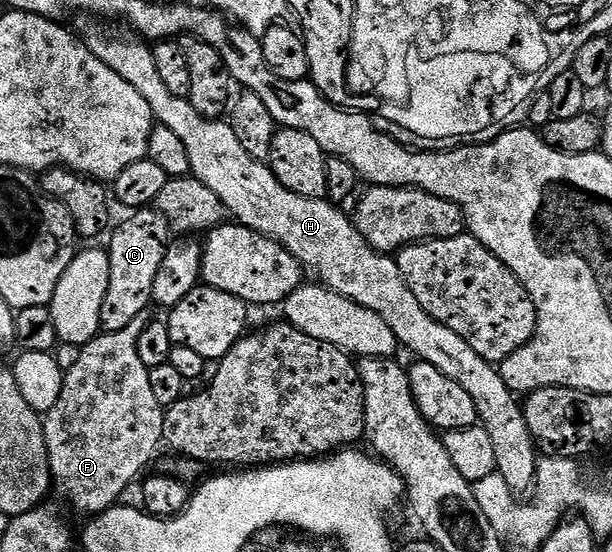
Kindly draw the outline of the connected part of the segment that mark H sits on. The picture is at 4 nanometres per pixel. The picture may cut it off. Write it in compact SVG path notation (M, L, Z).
M86 21L80 30L80 38L86 47L108 69L120 73L152 109L157 122L168 125L176 137L180 137L184 149L188 149L190 174L195 179L204 181L220 201L224 201L227 212L244 227L251 227L269 239L275 239L297 263L301 263L307 272L310 271L321 286L331 287L336 293L380 313L392 329L403 348L414 354L421 362L436 365L444 377L452 377L456 385L462 386L467 393L472 393L476 401L478 421L492 437L492 449L496 452L496 474L504 477L515 495L526 497L533 492L538 478L538 460L540 452L534 446L534 438L524 421L522 403L515 392L504 385L501 370L495 364L484 361L460 333L452 333L448 325L440 325L416 301L416 293L408 289L404 277L398 268L397 258L376 250L368 245L360 229L354 224L349 214L342 212L339 204L329 199L300 197L292 189L284 189L280 181L271 173L269 166L261 159L253 159L240 145L236 133L232 133L229 122L222 119L205 119L196 109L192 109L189 99L175 97L164 86L160 73L156 70L156 57L151 44L138 36L135 31L118 25L115 31L109 31L102 21Z

